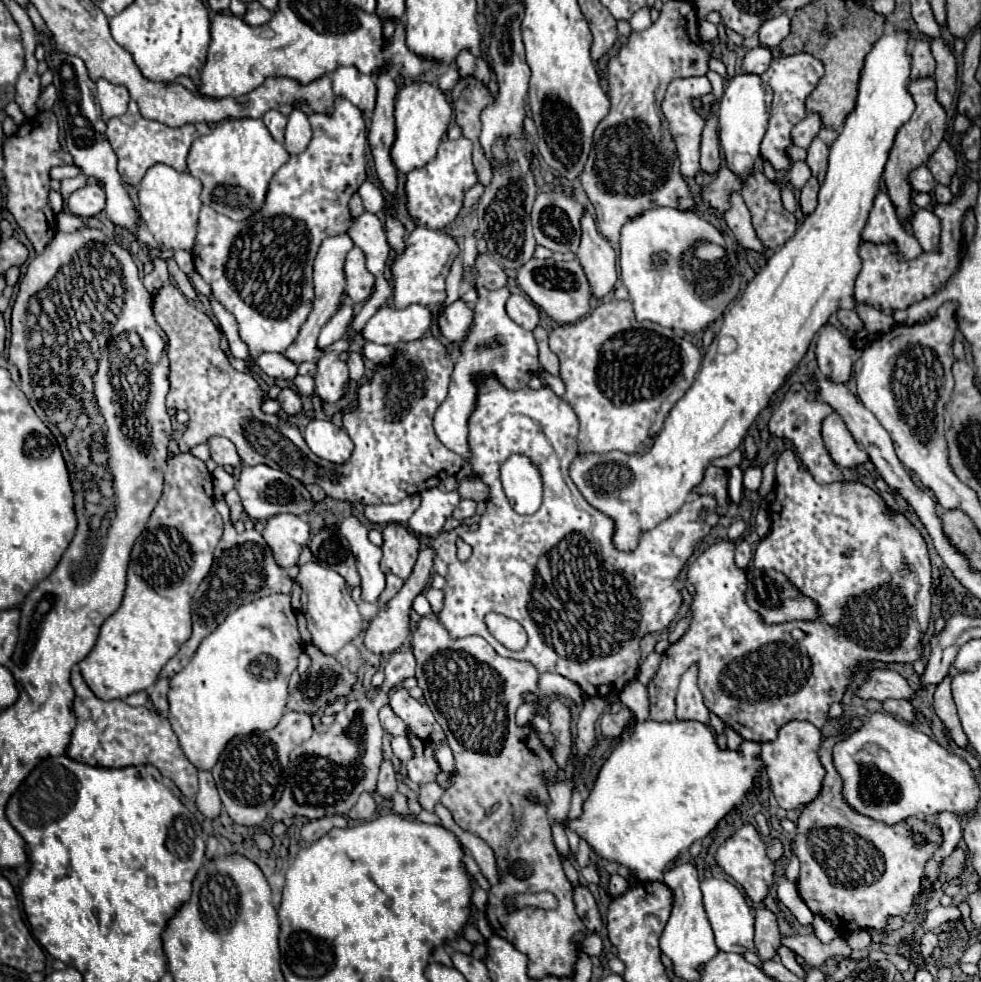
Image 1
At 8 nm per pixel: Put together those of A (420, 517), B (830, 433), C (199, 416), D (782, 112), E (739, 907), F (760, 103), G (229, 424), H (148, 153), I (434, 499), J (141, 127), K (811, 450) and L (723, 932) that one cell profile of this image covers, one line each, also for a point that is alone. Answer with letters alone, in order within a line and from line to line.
A I
B
C G
D
E L
F
H J
K

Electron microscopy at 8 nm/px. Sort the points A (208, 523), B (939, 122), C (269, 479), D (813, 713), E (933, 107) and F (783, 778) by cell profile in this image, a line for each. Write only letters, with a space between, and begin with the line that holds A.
A
B E
C
D
F

